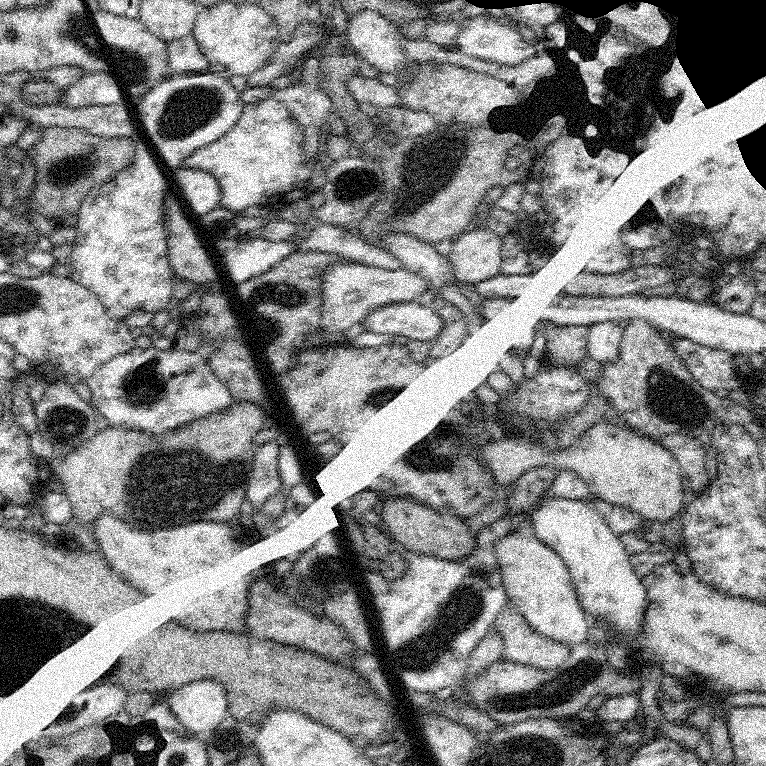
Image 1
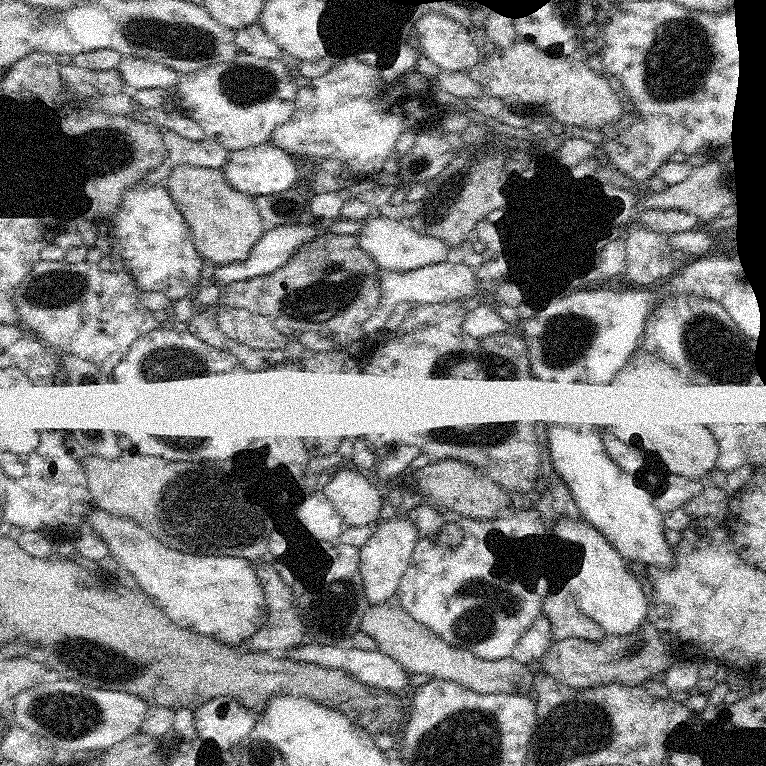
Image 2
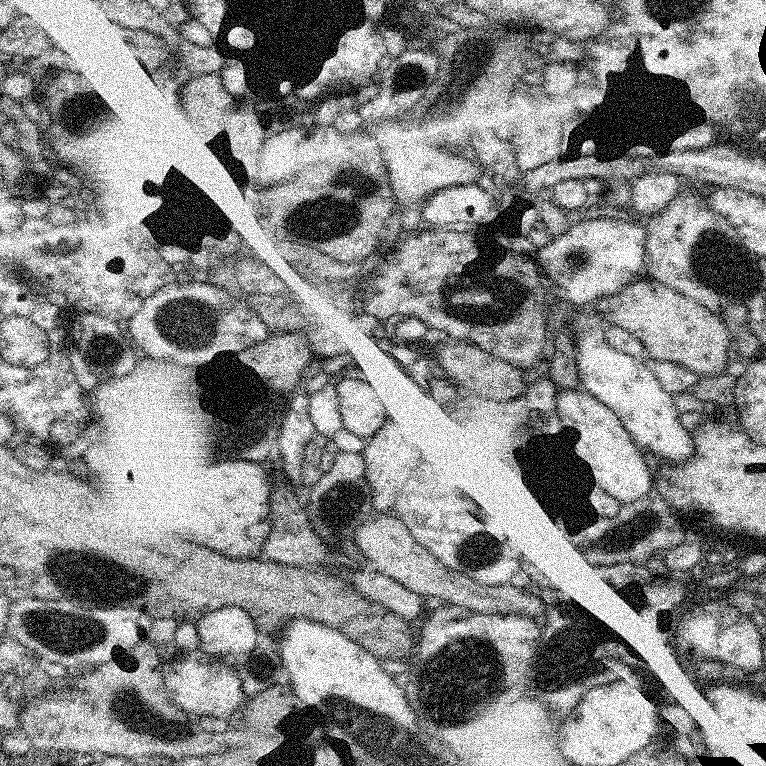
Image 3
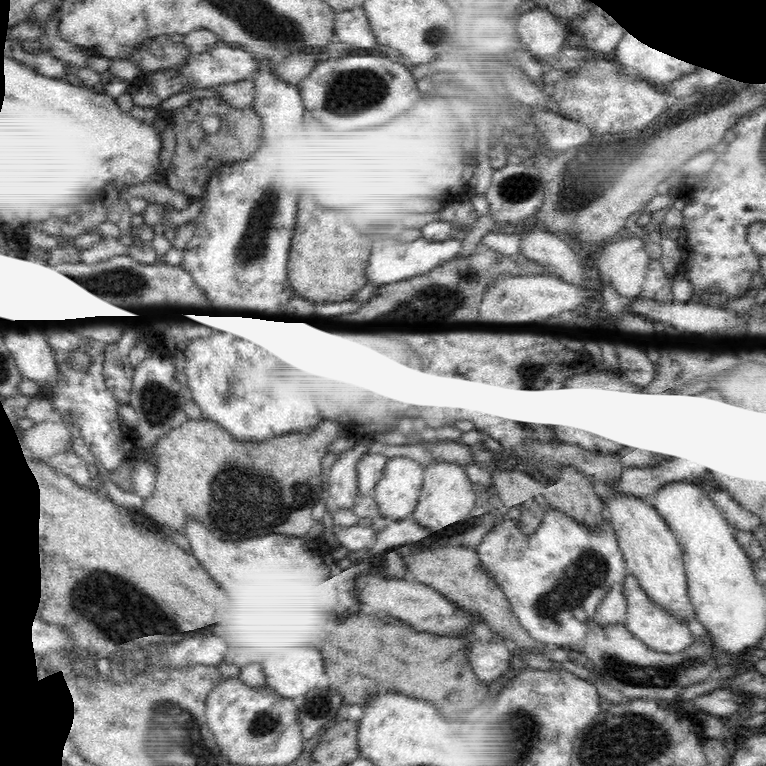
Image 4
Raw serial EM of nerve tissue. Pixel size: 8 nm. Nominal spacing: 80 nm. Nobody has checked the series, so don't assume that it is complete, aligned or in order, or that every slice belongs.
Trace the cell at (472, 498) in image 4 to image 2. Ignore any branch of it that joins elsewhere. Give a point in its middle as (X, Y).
(385, 558)

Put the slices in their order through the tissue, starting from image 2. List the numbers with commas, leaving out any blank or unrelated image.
2, 3, 1, 4

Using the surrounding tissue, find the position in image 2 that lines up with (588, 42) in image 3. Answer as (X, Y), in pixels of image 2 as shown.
(594, 123)

